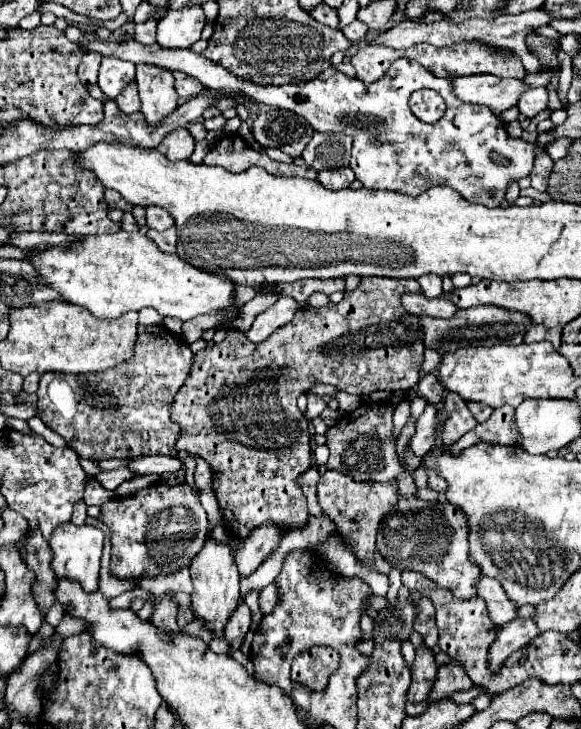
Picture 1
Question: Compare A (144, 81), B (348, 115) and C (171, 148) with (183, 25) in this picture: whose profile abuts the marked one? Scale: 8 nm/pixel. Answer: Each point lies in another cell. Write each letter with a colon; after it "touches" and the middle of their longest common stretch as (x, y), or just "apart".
A: apart
B: touches (171, 48)
C: apart

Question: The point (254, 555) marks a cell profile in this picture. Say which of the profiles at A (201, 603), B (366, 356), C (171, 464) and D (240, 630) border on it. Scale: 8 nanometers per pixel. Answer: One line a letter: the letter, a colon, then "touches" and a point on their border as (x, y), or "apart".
A: touches (235, 564)
B: touches (262, 524)
C: apart
D: apart

